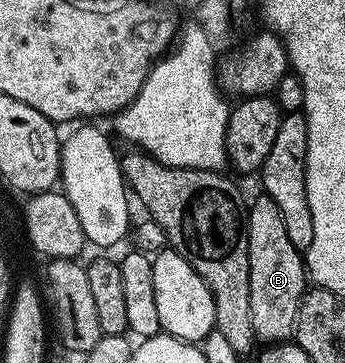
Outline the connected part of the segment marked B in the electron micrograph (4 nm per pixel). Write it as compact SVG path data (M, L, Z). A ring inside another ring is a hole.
M257 194L257 198L253 202L251 199L246 210L250 260L250 316L254 316L254 332L261 343L279 344L293 337L293 326L300 311L300 299L306 293L306 262L301 251L296 250L294 244L290 244L290 236L286 236L286 223L282 221L282 211L278 209L278 204L274 204L268 194Z

